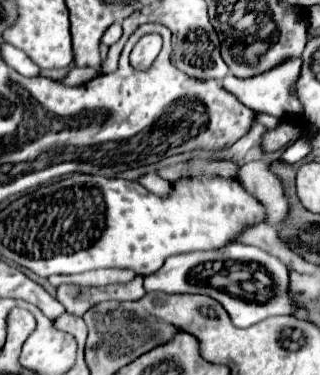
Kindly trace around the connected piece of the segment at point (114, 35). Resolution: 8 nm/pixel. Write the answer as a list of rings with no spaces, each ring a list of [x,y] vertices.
[[[112,23],[112,25],[106,29],[106,33],[104,33],[104,37],[102,37],[102,43],[110,47],[110,45],[114,45],[114,43],[120,39],[120,35],[122,35],[120,23]]]

